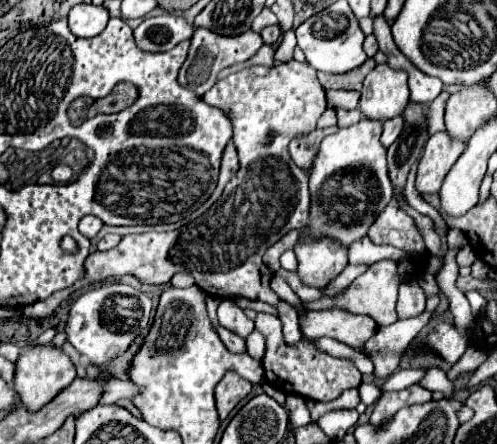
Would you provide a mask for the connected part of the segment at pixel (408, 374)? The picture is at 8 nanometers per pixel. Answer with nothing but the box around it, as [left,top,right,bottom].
[381,368,427,392]

